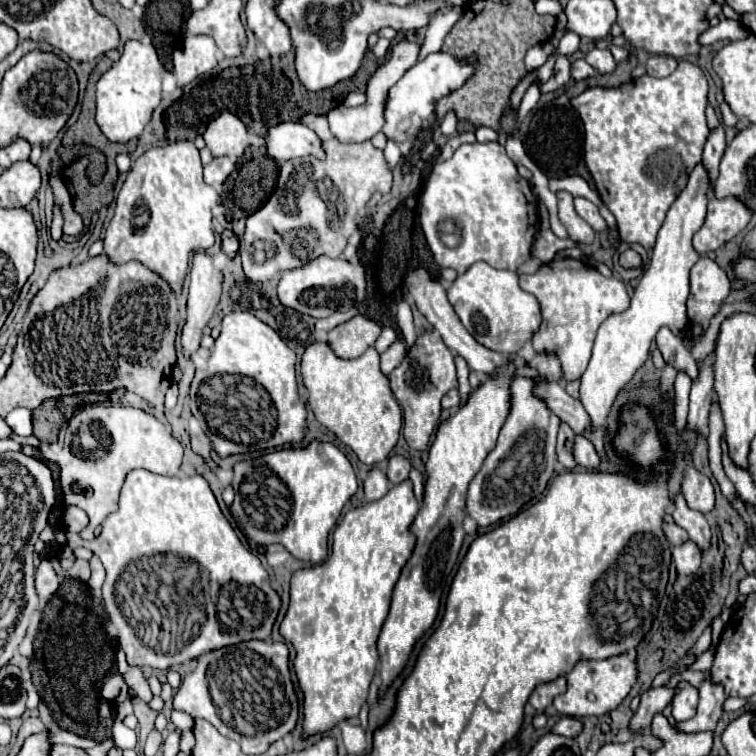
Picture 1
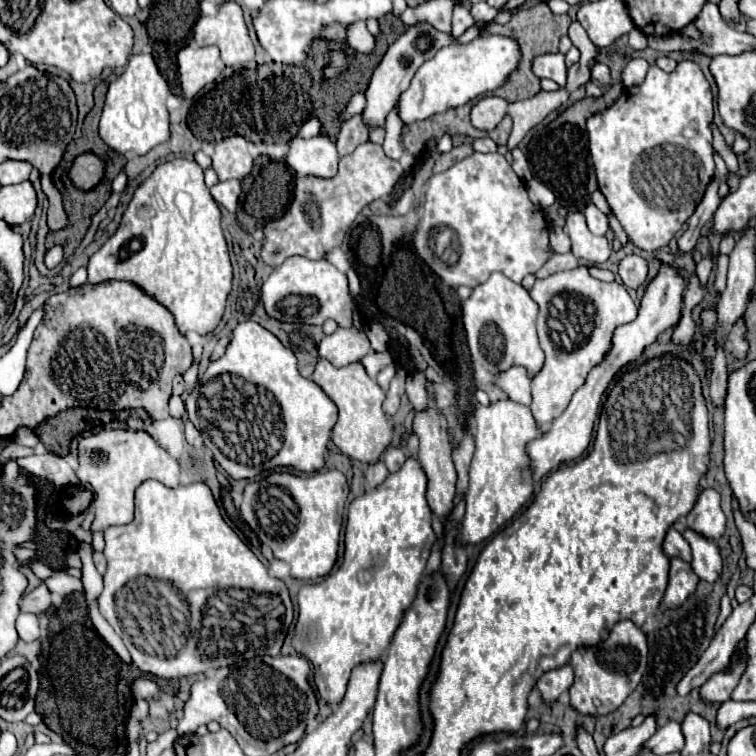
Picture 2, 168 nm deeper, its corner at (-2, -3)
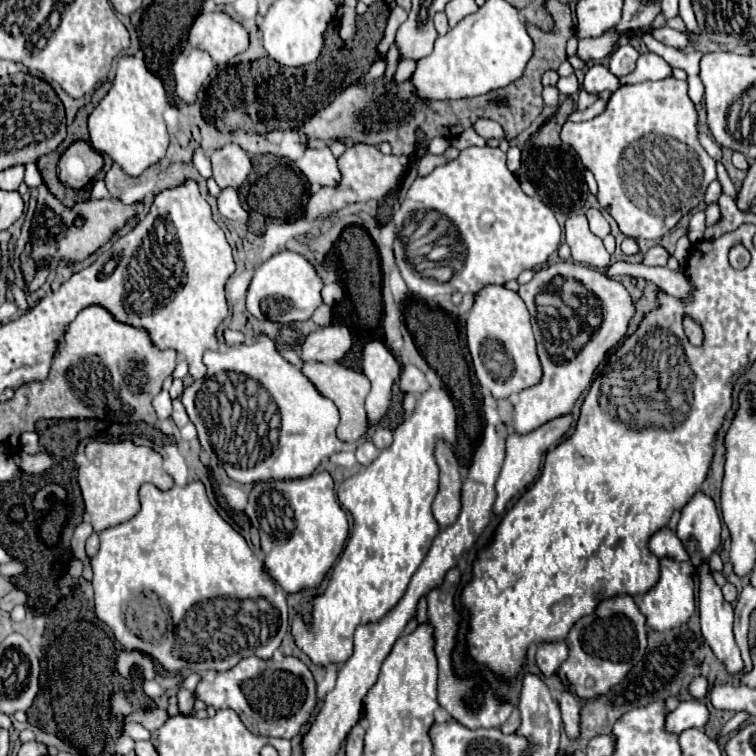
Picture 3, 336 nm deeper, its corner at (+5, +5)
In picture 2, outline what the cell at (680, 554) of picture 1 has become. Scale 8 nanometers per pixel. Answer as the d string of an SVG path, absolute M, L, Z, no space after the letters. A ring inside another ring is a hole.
M671 558L671 570L669 570L669 586L663 598L665 610L675 610L687 602L687 598L695 592L699 578L691 570L691 564Z

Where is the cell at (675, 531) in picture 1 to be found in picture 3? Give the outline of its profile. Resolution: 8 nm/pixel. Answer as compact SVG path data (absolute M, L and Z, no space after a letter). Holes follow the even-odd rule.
M664 526L660 532L656 532L650 538L650 550L658 556L658 558L672 558L676 562L688 560L688 552L684 548L684 544L680 544L680 538L676 536L676 532L672 532L668 526Z

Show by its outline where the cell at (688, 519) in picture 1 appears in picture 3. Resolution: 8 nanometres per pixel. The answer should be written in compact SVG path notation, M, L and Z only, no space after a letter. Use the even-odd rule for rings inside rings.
M708 562L700 564L700 590L698 590L698 608L700 608L700 624L702 624L702 634L706 638L706 642L710 644L710 648L714 650L714 654L720 658L720 662L724 664L728 674L734 674L738 670L742 670L742 658L740 658L740 650L736 648L734 642L734 634L732 634L732 622L734 622L734 606L728 604L722 596L720 586L716 584L716 580L712 578L710 566Z

